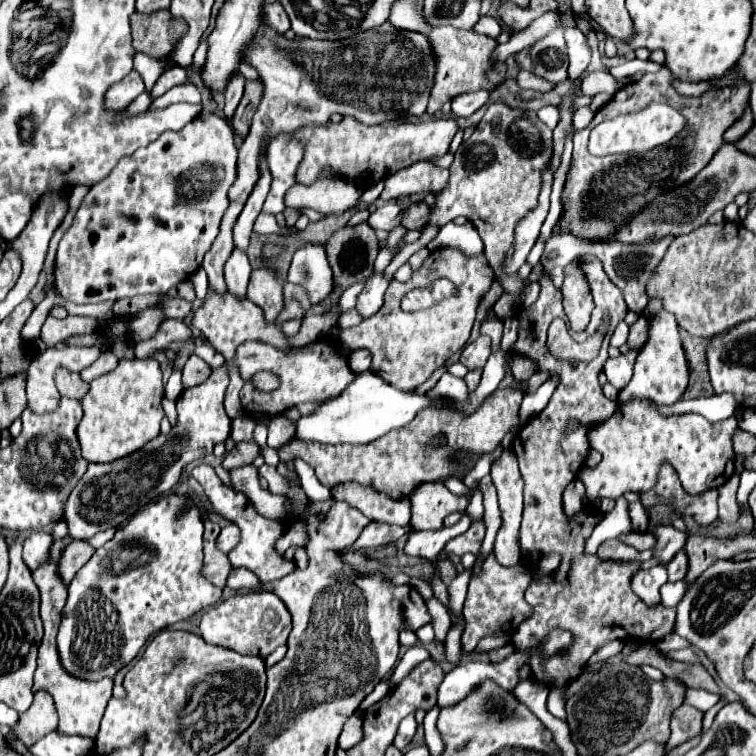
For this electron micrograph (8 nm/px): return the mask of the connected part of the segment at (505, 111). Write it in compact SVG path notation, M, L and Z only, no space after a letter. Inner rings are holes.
M492 102L472 136L454 154L448 186L436 194L434 206L430 206L430 218L426 226L444 226L458 216L464 216L476 226L480 238L484 240L486 258L494 268L498 284L508 294L522 294L520 290L530 286L528 278L522 278L518 272L506 278L502 264L506 260L506 252L514 244L516 226L530 210L538 206L542 172L548 168L552 154L552 130L538 120L536 112Z

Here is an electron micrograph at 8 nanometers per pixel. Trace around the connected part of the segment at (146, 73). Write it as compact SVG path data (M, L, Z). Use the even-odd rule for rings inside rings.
M136 54L134 58L134 70L140 72L144 84L146 84L146 90L150 90L154 86L154 82L160 78L162 70L166 66L166 60L160 62L160 60L154 60L154 58L148 58L146 54Z

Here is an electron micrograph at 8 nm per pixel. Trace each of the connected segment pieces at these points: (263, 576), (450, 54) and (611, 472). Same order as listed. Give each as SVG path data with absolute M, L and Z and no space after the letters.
M200 464L192 470L192 476L200 480L210 504L212 504L212 512L216 514L222 514L226 520L234 522L240 530L242 530L242 540L240 544L232 550L232 554L228 554L232 566L244 566L248 570L252 570L262 582L270 582L270 580L278 580L282 578L284 574L288 574L292 568L294 568L294 562L286 562L282 558L282 554L278 554L272 546L272 542L276 542L276 538L280 534L284 534L284 526L280 526L278 522L274 520L268 520L268 518L262 518L256 510L254 510L254 504L240 492L236 492L234 488L230 486L224 486L222 480L216 476L214 468L208 466L208 464Z
M436 26L428 30L428 38L432 40L432 48L436 54L440 54L440 66L436 70L436 82L430 94L428 102L428 114L434 116L442 110L446 102L460 94L478 92L478 90L496 90L506 80L506 62L492 60L492 52L498 46L498 42L490 36L476 34L474 30L460 30L454 26Z
M650 400L628 402L608 422L592 430L590 442L602 454L602 462L596 468L584 468L578 478L584 482L590 502L596 498L618 500L624 492L648 492L656 484L662 464L668 462L678 472L682 488L696 496L722 486L734 474L732 436L736 430L738 422L712 424L700 414L664 416Z

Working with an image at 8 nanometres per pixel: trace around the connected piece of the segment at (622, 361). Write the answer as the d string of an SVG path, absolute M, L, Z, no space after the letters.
M626 350L616 358L608 358L604 364L604 374L614 388L624 388L632 378L632 368L640 350Z

